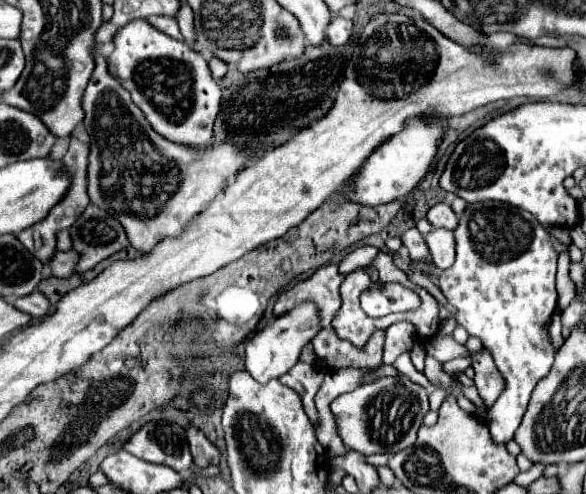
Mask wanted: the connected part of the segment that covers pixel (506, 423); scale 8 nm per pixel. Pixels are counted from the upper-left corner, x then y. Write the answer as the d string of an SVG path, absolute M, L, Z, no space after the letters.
M477 202L477 204L469 204L467 210L463 212L461 220L459 220L459 226L455 228L455 240L457 240L457 260L455 260L455 264L453 264L451 268L447 268L447 270L443 270L443 272L439 274L439 288L441 288L441 292L445 294L447 302L455 308L457 324L463 326L471 336L481 338L481 340L483 340L483 347L487 348L487 350L491 350L491 354L493 354L493 358L495 358L495 366L497 366L497 370L501 372L501 376L503 376L503 380L505 380L505 388L503 388L503 392L499 394L499 398L495 400L495 404L487 408L485 422L487 422L487 426L489 426L491 436L493 436L497 442L509 442L509 440L513 438L513 434L515 434L515 430L517 430L517 426L519 426L519 422L521 422L525 410L527 410L527 402L531 400L531 394L533 394L537 382L539 382L545 374L549 374L551 364L553 364L553 358L555 358L555 348L553 348L551 338L549 338L549 324L551 324L553 312L557 310L555 272L557 272L557 256L559 256L559 254L557 254L557 250L553 248L553 240L551 240L547 228L545 228L543 224L535 222L535 218L531 218L531 214L527 214L525 210L519 210L519 208L515 208L515 206L507 206L505 202Z

